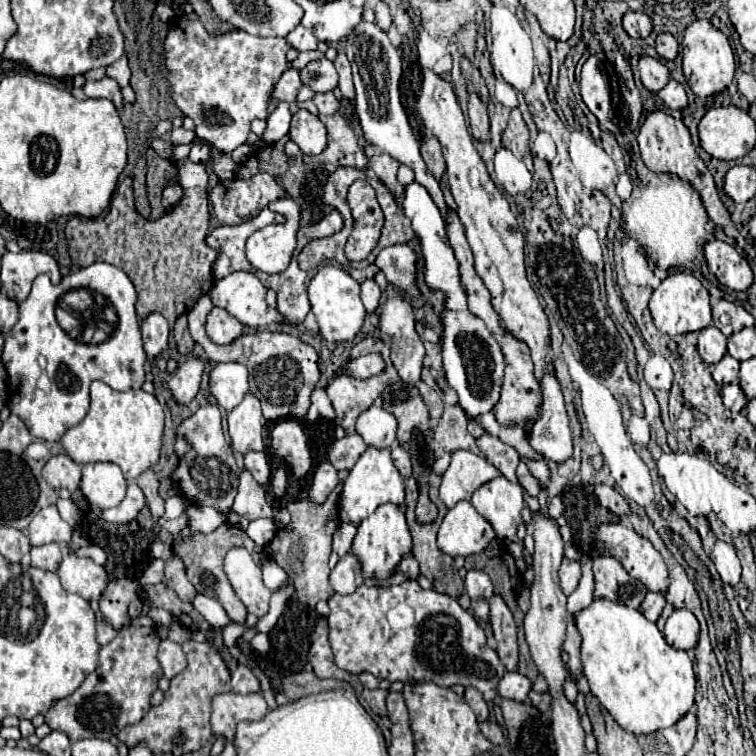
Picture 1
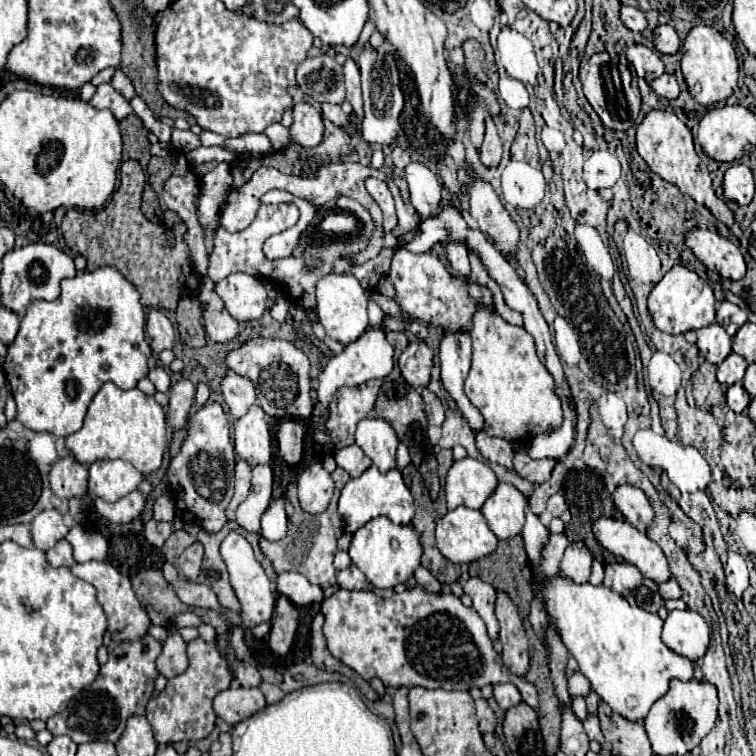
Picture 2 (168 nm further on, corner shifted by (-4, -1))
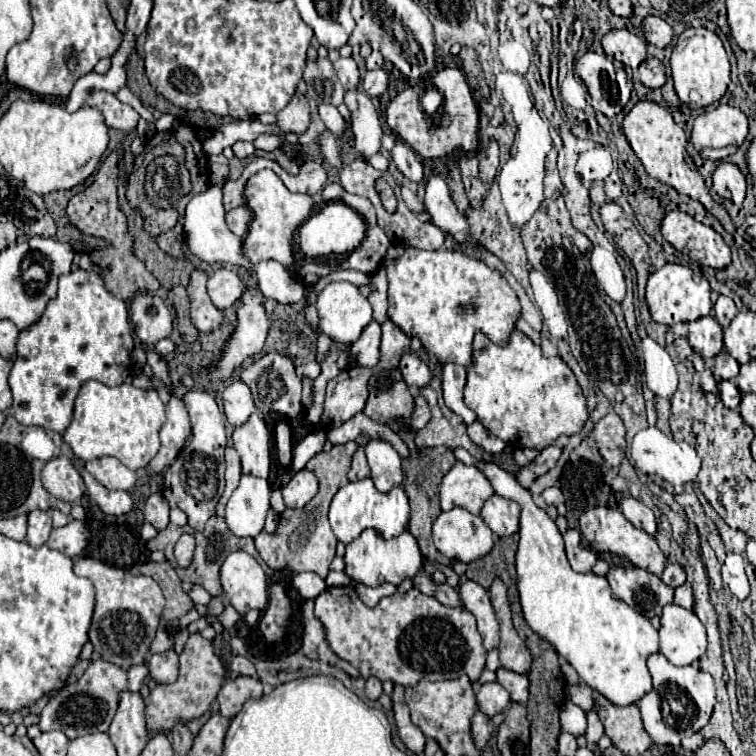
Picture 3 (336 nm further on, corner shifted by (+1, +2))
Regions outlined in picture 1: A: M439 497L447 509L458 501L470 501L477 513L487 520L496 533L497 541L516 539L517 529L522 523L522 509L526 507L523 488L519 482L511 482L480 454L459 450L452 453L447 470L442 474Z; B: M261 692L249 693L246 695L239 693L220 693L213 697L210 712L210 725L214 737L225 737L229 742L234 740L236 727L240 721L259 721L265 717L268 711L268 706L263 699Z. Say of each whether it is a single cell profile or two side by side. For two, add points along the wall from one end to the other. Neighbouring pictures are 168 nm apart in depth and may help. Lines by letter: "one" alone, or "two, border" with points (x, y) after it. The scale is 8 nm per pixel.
A: two, border (500, 475), (481, 484), (472, 493), (470, 500)
B: one

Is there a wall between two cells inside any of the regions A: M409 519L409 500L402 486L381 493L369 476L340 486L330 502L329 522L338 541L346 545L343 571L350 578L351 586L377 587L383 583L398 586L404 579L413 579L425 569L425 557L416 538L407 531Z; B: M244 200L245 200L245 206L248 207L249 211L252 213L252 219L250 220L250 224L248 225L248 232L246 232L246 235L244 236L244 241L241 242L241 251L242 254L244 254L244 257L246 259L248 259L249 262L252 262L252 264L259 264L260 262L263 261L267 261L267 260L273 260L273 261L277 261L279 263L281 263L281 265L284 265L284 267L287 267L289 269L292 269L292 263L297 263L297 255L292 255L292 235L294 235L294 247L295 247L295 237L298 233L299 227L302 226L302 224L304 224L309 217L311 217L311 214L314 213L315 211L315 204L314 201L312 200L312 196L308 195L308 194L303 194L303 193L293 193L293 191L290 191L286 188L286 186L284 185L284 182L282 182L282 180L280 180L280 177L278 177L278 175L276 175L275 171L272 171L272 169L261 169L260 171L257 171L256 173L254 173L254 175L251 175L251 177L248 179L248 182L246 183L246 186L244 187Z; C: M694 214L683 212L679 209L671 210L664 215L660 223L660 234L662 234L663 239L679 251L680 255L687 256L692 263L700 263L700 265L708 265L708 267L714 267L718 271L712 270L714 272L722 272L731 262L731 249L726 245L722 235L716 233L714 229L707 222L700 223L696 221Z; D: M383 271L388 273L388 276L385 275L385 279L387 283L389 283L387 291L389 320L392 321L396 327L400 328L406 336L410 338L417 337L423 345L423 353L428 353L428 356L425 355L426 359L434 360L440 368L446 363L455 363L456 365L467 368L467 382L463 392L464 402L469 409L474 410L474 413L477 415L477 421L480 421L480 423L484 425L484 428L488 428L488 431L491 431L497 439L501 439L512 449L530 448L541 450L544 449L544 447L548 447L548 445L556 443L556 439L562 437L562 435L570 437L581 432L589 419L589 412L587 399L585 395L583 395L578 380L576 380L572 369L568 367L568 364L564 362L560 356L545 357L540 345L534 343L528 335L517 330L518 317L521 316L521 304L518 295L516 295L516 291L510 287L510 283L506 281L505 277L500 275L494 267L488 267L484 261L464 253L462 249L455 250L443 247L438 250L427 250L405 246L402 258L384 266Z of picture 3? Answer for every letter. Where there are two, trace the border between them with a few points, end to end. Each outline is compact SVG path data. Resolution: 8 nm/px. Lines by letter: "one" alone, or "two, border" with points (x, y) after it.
A: two, border (406, 530), (391, 538), (385, 538), (372, 528), (366, 528), (346, 545)
B: one
C: one
D: two, border (517, 330), (503, 345), (478, 333), (472, 339), (472, 361), (467, 368)

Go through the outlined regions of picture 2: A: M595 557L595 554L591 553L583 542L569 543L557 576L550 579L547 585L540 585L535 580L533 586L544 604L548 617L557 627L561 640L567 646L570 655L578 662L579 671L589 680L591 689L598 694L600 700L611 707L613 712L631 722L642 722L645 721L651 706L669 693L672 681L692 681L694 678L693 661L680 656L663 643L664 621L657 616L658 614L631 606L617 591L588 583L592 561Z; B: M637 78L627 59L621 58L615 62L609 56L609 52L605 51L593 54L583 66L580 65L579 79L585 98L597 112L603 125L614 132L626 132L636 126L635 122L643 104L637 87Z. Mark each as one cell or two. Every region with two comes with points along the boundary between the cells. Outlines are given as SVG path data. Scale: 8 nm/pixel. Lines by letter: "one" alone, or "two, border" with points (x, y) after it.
A: two, border (559, 571), (575, 583), (587, 583)
B: one

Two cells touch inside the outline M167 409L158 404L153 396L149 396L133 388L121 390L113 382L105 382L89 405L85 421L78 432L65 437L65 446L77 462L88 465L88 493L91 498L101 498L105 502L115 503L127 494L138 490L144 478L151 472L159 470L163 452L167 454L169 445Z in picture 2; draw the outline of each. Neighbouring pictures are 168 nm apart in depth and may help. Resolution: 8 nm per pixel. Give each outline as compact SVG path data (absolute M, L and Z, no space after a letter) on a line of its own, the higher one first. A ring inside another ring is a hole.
M105 382L91 401L82 428L65 437L65 446L70 455L74 456L81 464L91 465L96 460L124 460L133 465L134 469L143 474L143 477L149 478L152 476L149 475L151 472L159 470L163 452L166 457L169 445L168 427L167 409L158 404L153 396L144 394L138 388L121 390L113 382Z
M96 460L88 465L88 493L115 503L127 494L138 490L145 477L124 460Z

